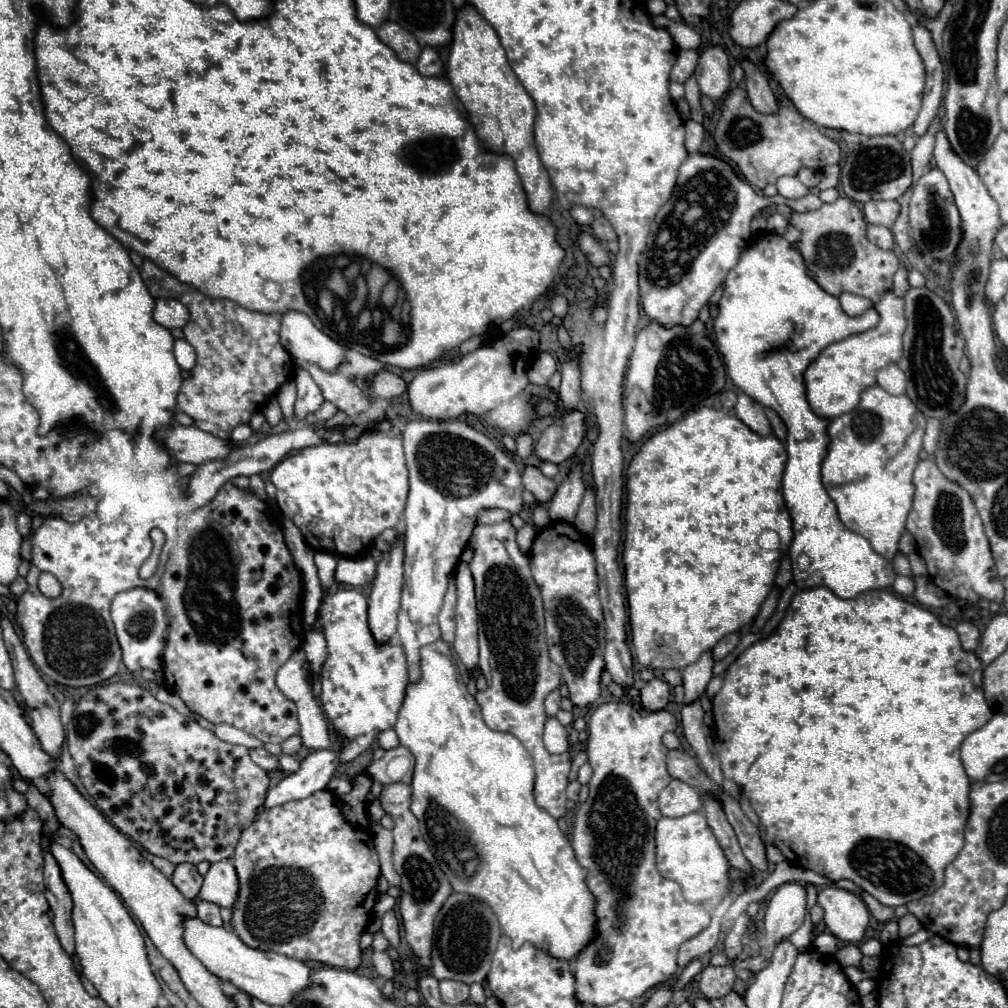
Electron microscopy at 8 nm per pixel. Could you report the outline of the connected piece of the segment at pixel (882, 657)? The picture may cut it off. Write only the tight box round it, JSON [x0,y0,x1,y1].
[718,586,992,908]

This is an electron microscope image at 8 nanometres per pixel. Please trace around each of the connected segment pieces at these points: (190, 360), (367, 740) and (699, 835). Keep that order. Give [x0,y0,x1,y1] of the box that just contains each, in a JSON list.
[[174,338,196,370],[264,590,408,808],[656,812,730,904]]

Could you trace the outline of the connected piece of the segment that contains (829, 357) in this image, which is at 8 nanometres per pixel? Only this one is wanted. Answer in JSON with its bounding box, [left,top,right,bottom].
[804,292,904,420]

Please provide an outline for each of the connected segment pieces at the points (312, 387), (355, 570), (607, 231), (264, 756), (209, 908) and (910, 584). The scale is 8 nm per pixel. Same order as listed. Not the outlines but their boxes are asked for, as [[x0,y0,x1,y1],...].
[[294,368,324,420],[336,554,376,586],[590,218,616,240],[250,748,280,772],[198,902,222,926],[892,576,916,596]]

